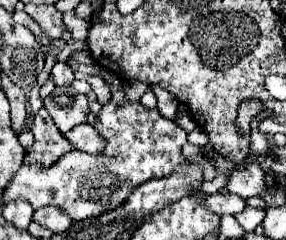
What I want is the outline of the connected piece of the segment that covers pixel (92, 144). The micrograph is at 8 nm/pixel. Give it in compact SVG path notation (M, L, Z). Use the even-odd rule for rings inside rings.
M83 123L83 125L77 125L73 127L69 133L63 135L75 149L81 149L81 151L87 151L87 153L99 153L103 147L105 147L105 141L101 141L101 137L97 137L97 131L89 125L89 123Z

